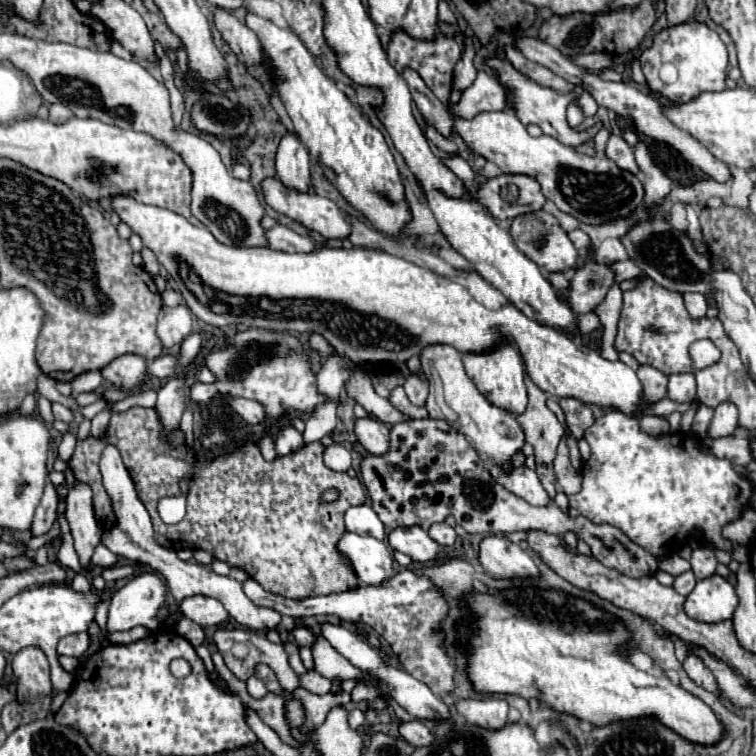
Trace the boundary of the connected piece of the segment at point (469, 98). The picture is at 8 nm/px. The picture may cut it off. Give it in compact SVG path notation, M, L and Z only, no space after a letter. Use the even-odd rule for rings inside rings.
M477 71L477 79L461 95L461 101L453 107L453 115L471 119L483 111L509 109L509 89L503 87L493 73Z

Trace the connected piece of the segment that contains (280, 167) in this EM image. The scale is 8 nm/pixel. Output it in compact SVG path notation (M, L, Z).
M287 131L277 149L277 177L297 191L307 191L309 177L309 153L293 131Z

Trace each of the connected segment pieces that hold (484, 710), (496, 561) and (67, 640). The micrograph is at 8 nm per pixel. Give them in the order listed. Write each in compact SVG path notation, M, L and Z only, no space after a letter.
M489 697L489 699L459 699L455 701L457 711L477 727L489 727L493 731L507 725L507 701Z
M489 535L479 543L481 567L493 577L537 577L533 559L503 535Z
M73 633L59 641L57 653L69 655L69 657L81 657L89 647L89 635L87 633Z

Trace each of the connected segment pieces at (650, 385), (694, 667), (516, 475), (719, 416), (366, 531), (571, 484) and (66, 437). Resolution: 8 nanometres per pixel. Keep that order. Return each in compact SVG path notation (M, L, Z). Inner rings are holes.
M639 365L637 377L643 383L645 399L647 401L661 401L667 395L667 375L653 365Z
M691 645L691 647L689 647L687 659L683 661L683 669L687 671L687 675L689 675L697 685L705 687L707 691L717 693L717 681L715 681L713 673L709 671L709 667L703 663L703 659L701 659L701 657L693 655L693 647L695 647L695 645Z
M525 465L515 467L513 471L497 471L497 467L491 467L491 475L507 491L525 499L529 505L547 505L549 503L549 497L545 493L545 489L541 487L537 473Z
M721 403L715 409L715 417L709 425L709 437L727 437L733 435L737 429L737 407L733 403Z
M361 505L361 507L349 507L345 511L345 527L351 533L357 535L371 535L379 541L385 541L385 527L379 521L377 513L369 507L369 505Z
M563 435L559 447L557 447L557 459L553 461L555 467L555 475L557 475L557 483L559 487L567 493L573 495L581 489L581 473L571 465L569 461L569 447L567 447L567 435Z
M63 433L63 439L59 443L59 455L63 457L63 461L69 461L69 457L73 455L75 443L77 443L77 437L73 433Z

